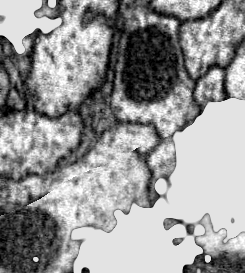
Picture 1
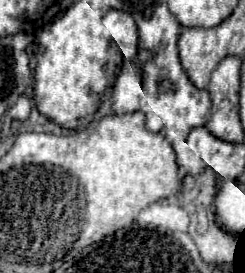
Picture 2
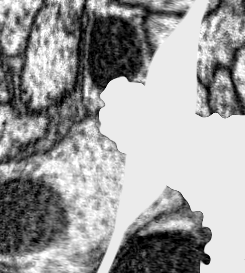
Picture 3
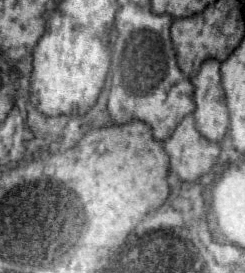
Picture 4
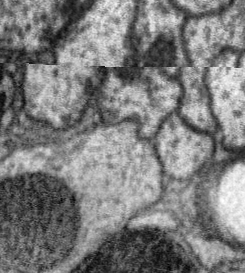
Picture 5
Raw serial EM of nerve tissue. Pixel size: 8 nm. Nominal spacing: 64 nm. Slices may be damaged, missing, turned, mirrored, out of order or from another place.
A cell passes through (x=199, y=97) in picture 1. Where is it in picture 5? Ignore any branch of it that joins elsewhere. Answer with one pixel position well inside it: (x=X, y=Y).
(x=194, y=111)

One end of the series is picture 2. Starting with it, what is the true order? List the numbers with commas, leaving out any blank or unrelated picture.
2, 5, 4, 3, 1

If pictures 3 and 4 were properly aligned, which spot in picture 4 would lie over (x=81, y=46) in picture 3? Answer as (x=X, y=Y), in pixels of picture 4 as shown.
(x=107, y=55)

